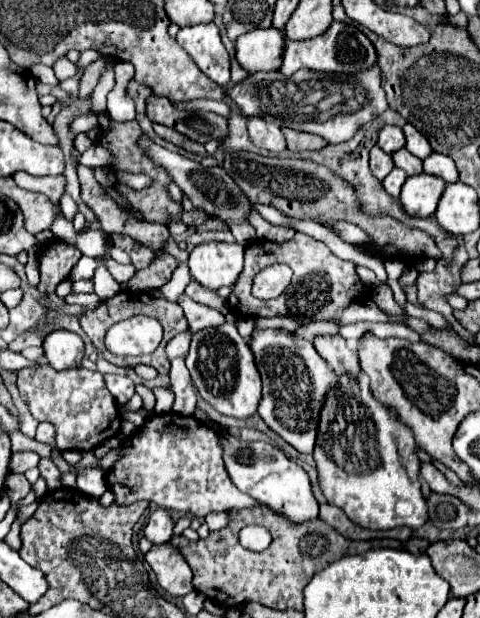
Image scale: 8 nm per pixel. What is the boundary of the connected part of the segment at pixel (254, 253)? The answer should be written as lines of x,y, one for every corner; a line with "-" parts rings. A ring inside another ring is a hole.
297,232
287,242
271,242
271,240
255,240
245,248
245,268
239,274
237,282
233,284
233,296
235,296
235,310
245,316
291,316
295,320
305,322
309,320
337,320
341,310
357,302
359,298
367,298
371,294
371,288
361,282
361,278
355,272
355,264
337,258
323,242
-
273,262
287,262
293,270
293,280
285,288
285,292
273,300
259,300
251,294
251,282
253,274
257,270
263,270
265,266

